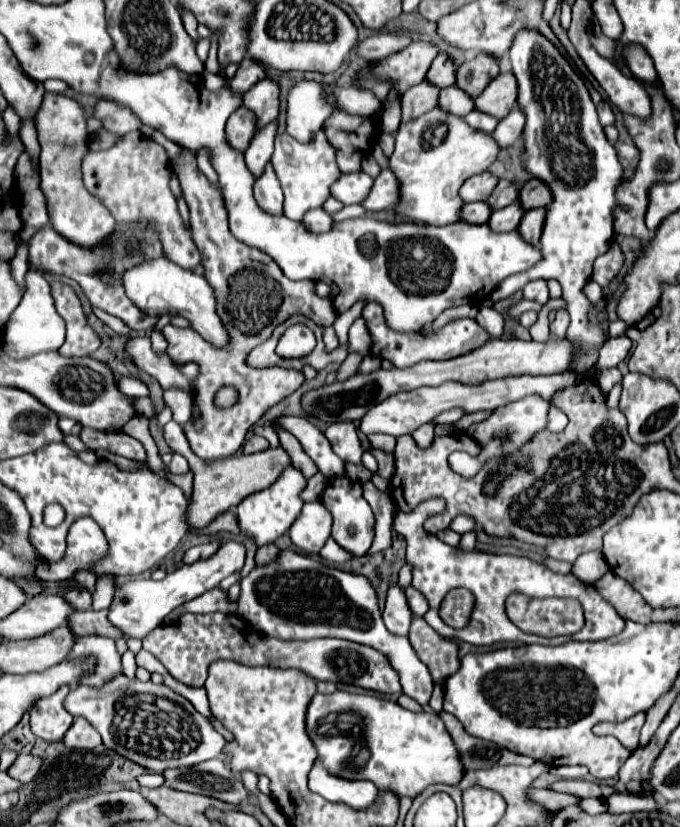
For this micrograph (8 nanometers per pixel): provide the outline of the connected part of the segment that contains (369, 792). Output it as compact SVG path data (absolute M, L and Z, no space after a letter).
M315 761L309 773L309 789L319 793L327 801L347 803L353 809L365 809L373 805L377 797L377 787L369 781L351 781L345 777L331 775L321 761Z

